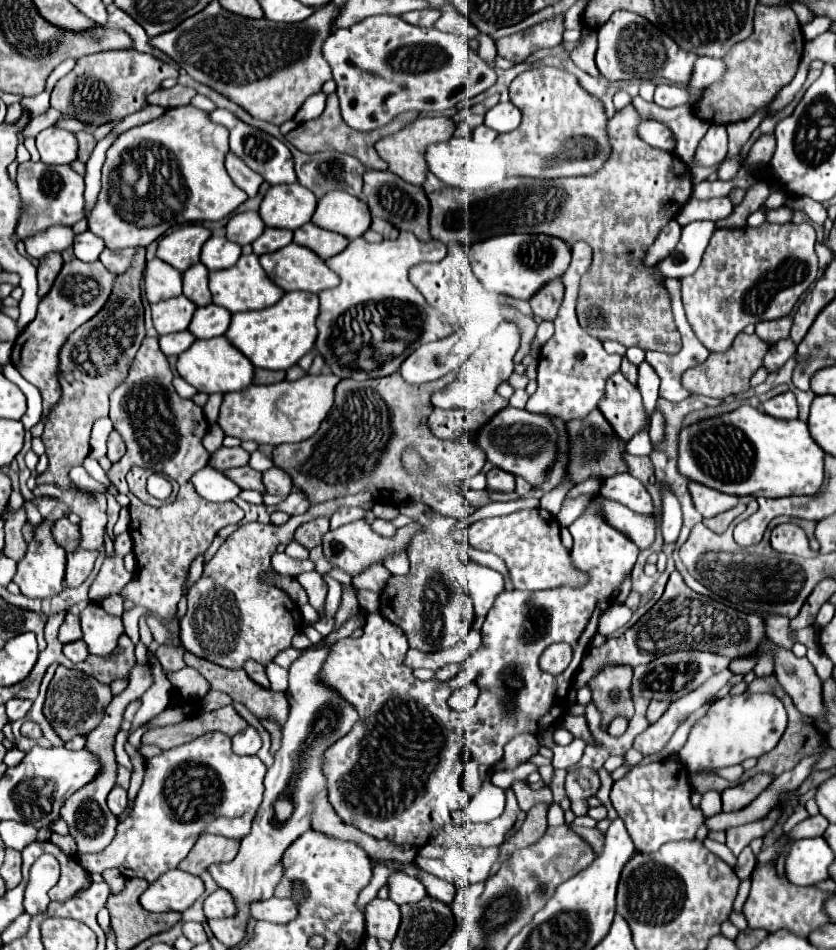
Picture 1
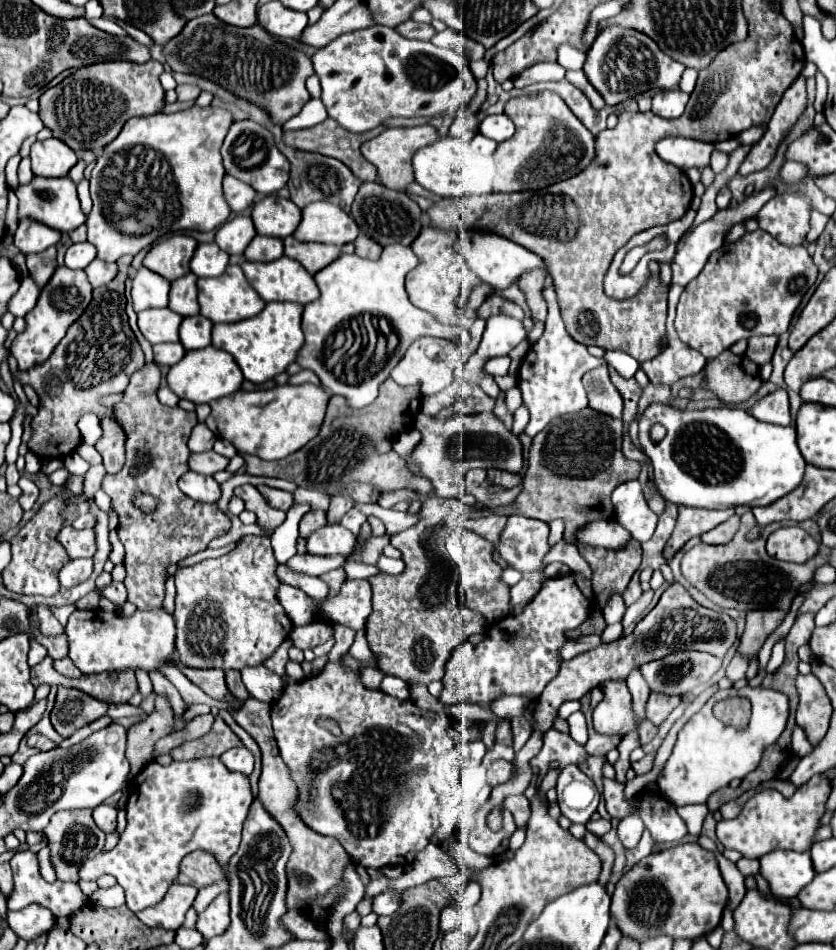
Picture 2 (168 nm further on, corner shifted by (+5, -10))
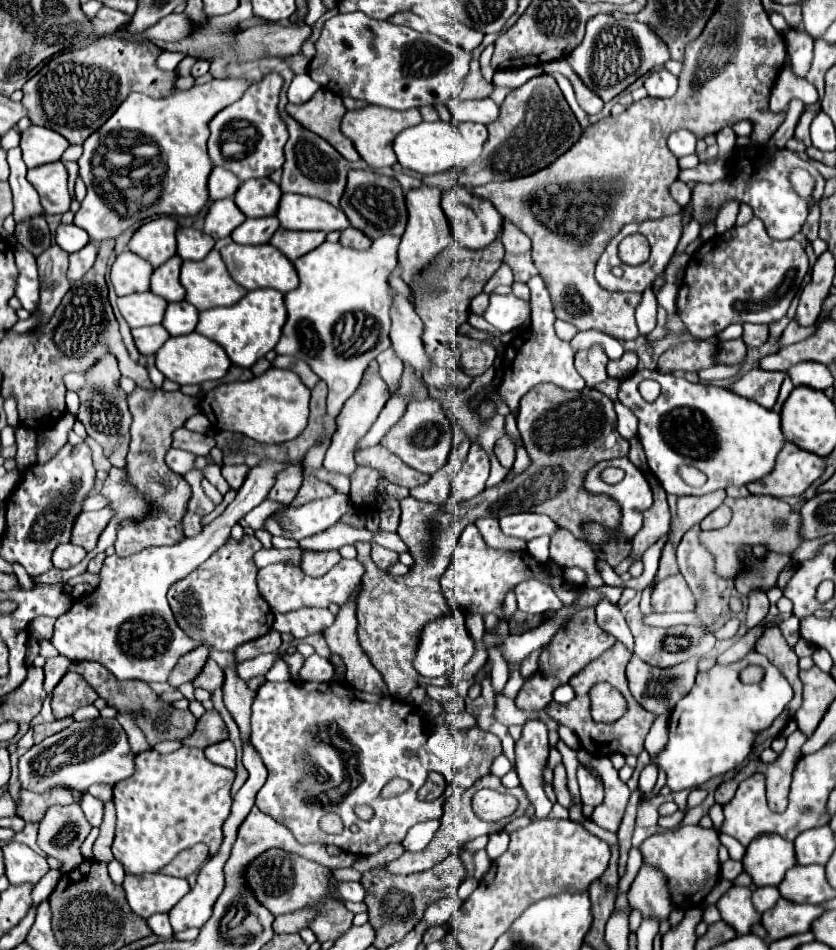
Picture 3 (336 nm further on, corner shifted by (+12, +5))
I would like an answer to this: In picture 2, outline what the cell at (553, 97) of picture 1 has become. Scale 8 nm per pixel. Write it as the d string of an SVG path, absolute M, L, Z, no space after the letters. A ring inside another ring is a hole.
M537 91L505 103L505 115L515 123L515 135L497 145L499 167L493 191L543 189L581 173L595 159L595 135L575 117L555 91Z

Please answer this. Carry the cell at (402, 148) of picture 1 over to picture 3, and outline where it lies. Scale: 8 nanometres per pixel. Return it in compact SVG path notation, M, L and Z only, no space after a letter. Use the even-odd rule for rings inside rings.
M364 106L364 108L358 108L358 110L350 110L344 114L342 118L342 134L348 136L354 144L354 148L358 150L358 154L362 156L362 160L370 166L370 168L384 168L384 166L394 166L396 164L396 158L394 158L394 150L392 150L392 142L394 138L414 126L422 122L422 116L416 108L410 108L406 112L398 112L398 110L384 110L380 106Z

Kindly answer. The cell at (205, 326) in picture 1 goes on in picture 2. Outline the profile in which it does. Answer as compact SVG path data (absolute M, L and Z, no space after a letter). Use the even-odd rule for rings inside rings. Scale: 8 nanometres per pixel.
M195 315L195 317L185 317L179 329L179 337L185 349L203 349L211 345L211 331L213 331L213 323L209 323L209 319L205 319L203 315Z

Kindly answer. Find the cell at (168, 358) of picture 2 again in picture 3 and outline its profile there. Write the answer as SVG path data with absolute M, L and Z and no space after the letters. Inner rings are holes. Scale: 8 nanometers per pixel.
M144 326L144 328L134 328L132 338L138 352L144 356L150 356L162 348L162 344L170 338L170 334L162 326Z

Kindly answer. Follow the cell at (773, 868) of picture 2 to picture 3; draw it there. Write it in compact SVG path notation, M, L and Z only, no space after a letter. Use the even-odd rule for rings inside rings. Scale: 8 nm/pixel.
M774 834L754 838L742 858L744 872L750 874L752 882L762 886L778 886L784 880L786 870L796 864L794 844Z

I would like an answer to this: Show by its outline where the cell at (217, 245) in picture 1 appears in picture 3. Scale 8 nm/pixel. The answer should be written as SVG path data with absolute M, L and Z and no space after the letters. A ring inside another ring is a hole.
M178 228L176 254L182 260L202 260L214 248L214 238L196 228Z

